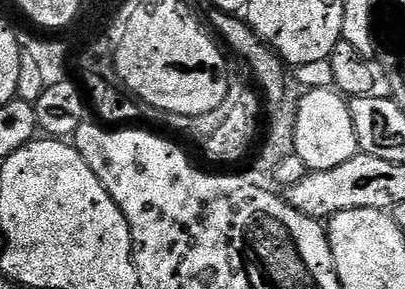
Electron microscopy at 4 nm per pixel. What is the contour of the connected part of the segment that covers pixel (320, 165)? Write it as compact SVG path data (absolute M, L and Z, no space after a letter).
M315 87L299 100L295 155L307 166L308 172L337 169L337 165L345 165L345 161L360 154L357 129L348 100L340 95L338 90L327 87Z

